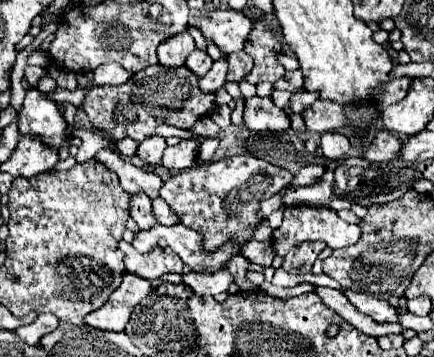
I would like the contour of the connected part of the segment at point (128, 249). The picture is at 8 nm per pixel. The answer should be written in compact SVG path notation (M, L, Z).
M119 246L125 252L127 272L133 272L145 280L155 280L167 272L181 274L181 258L171 248L155 248L149 254L139 254L133 246Z

